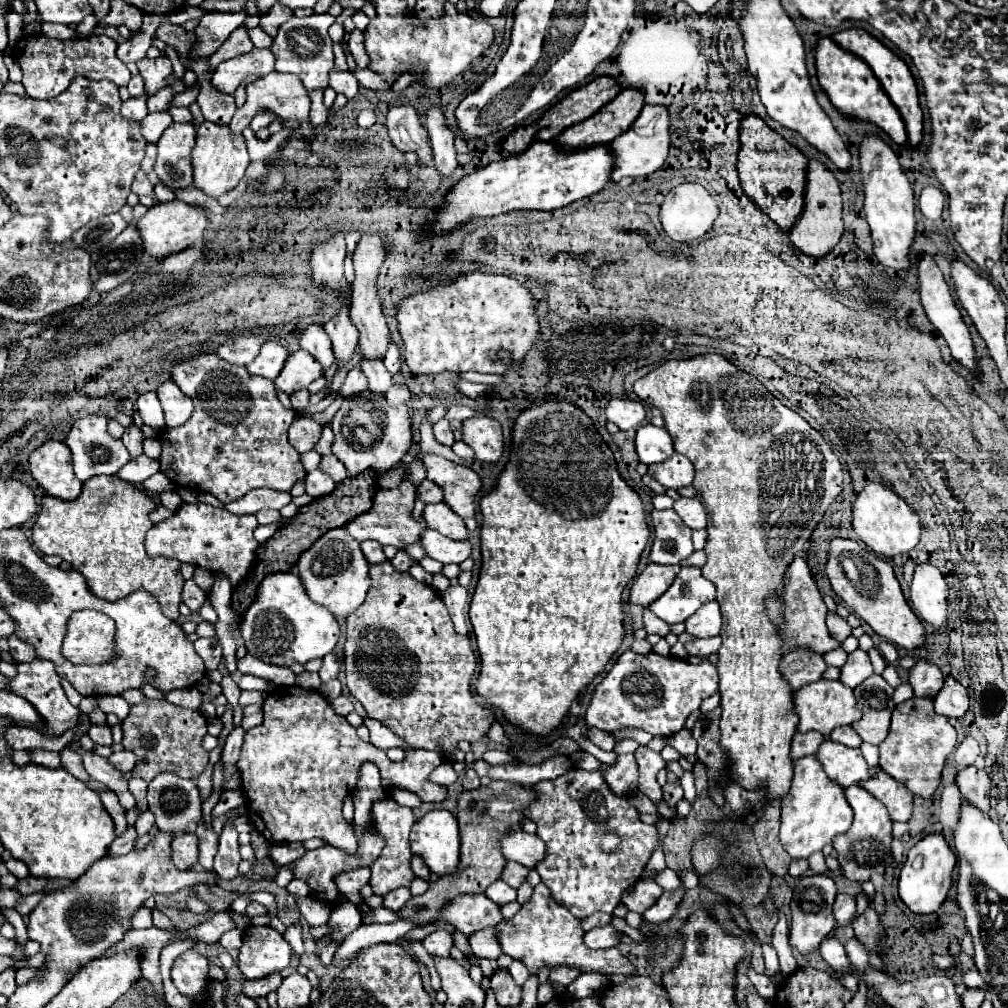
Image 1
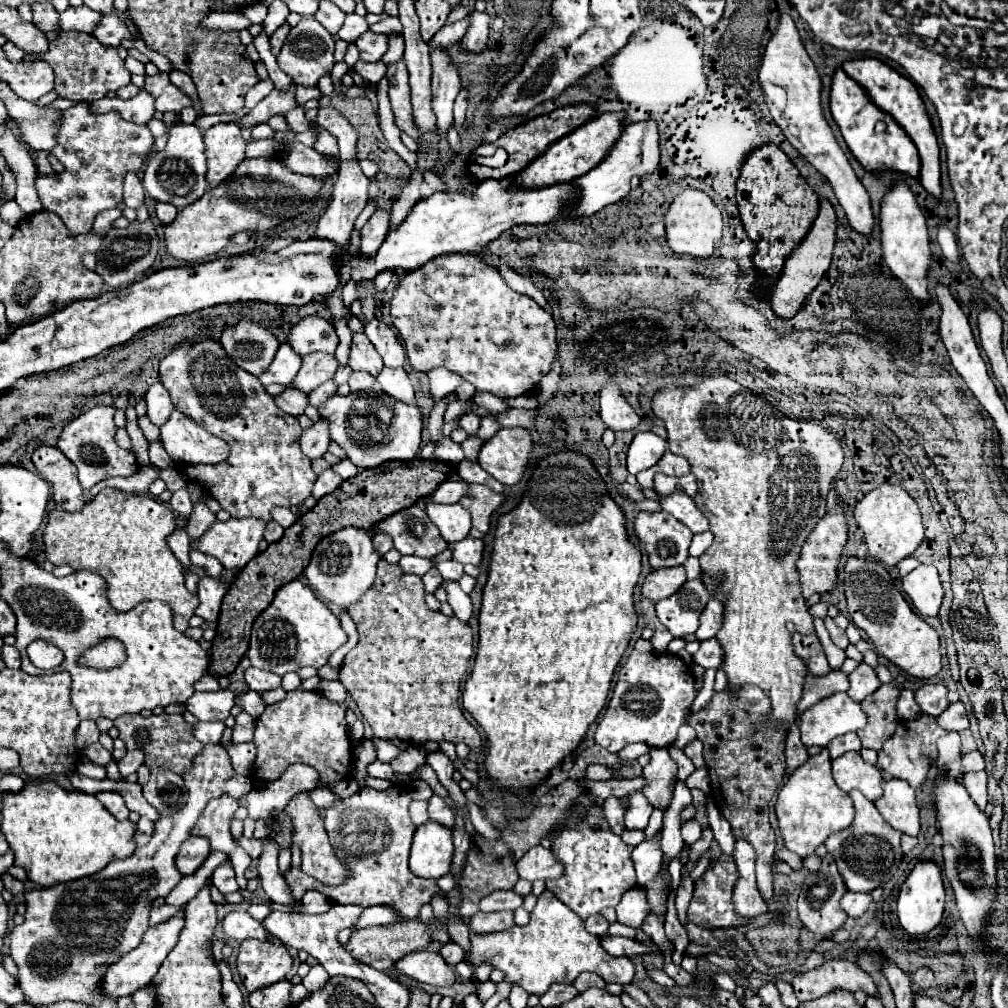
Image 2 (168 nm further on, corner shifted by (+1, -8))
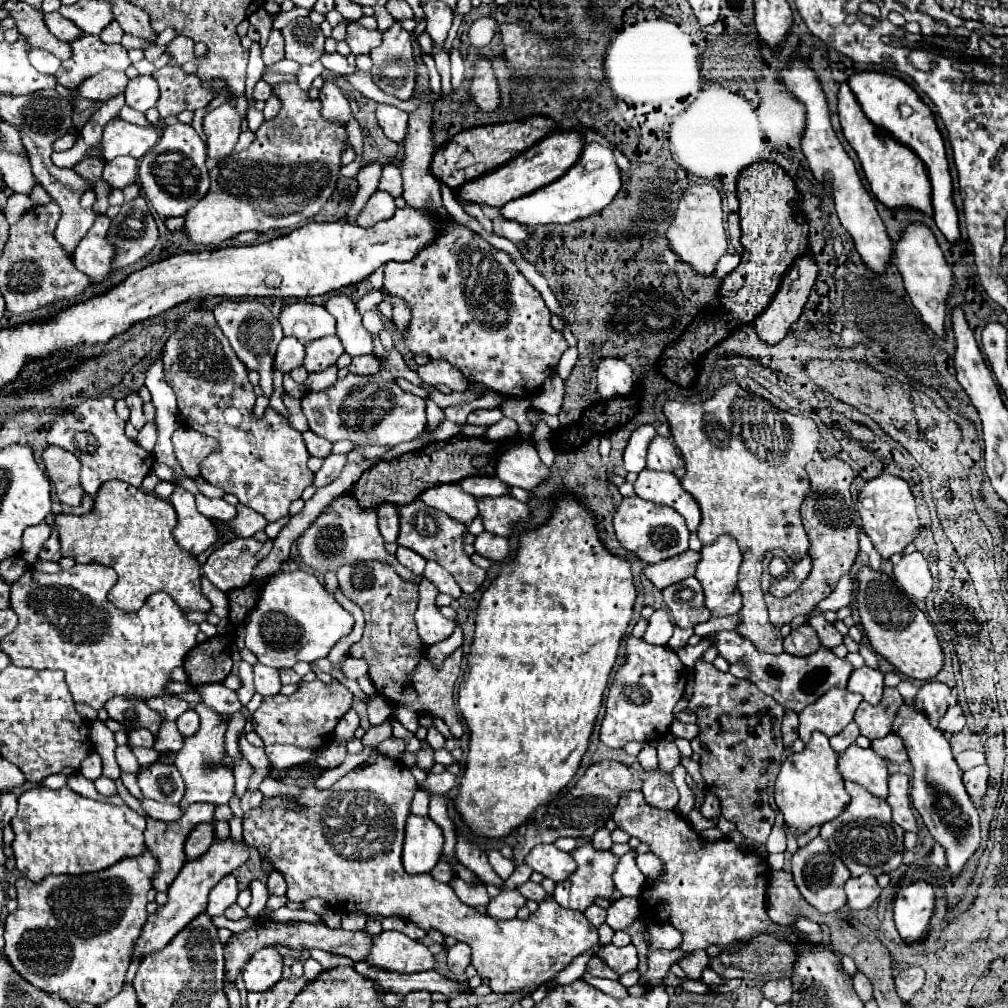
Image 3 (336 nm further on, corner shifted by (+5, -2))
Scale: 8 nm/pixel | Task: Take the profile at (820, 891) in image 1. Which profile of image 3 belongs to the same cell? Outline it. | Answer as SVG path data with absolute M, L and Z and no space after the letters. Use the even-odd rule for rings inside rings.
M819 836L815 840L811 840L805 848L799 848L799 852L791 860L791 866L793 866L795 886L799 888L801 896L813 908L817 908L817 912L829 914L829 912L837 912L845 906L847 898L845 898L845 892L843 892L843 884L849 878L849 870L845 868L845 864L841 860L837 860L837 856L833 856L829 852L827 844Z

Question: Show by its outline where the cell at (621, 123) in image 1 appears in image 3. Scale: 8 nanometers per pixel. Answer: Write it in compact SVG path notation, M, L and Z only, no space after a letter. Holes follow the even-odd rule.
M581 130L553 132L547 138L539 140L533 148L525 150L515 160L511 160L509 164L503 164L503 168L497 168L495 172L489 172L469 184L463 184L459 188L459 200L471 200L477 204L487 204L487 206L505 206L509 200L527 196L533 190L539 190L539 188L555 182L573 164L577 164L579 156L583 154L583 146L585 146L585 142L583 142Z

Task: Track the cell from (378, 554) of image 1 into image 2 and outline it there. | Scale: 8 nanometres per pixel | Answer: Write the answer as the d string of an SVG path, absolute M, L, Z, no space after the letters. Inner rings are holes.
M377 532L377 534L373 534L373 546L375 546L375 550L383 556L387 550L393 548L393 540L389 538L389 534Z

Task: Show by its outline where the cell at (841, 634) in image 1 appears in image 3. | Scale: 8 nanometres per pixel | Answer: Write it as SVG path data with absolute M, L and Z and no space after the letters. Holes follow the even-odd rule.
M815 616L809 620L809 624L817 630L819 634L819 640L825 648L835 648L843 642L843 636L839 634L839 630L835 628L835 624L829 624L823 616Z

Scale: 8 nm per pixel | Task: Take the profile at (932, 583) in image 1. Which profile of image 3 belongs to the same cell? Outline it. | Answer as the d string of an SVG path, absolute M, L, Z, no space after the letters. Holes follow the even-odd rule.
M921 552L903 556L901 562L893 568L893 572L903 590L915 600L925 600L933 590L933 578L927 560L921 556Z

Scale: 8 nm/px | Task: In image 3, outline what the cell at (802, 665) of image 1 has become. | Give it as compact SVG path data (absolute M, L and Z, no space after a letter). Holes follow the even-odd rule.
M803 624L791 630L791 634L783 640L783 648L787 654L793 656L811 656L821 648L821 642L817 632L809 624Z

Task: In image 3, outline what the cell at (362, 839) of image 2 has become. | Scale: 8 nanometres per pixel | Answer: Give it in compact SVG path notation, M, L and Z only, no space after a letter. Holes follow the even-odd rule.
M379 756L369 768L361 772L349 772L327 790L317 790L315 786L303 788L303 794L295 798L303 806L301 812L293 812L287 808L265 810L263 806L253 808L245 814L243 836L247 844L257 846L259 852L267 848L273 868L281 872L287 882L287 900L303 902L309 896L319 896L341 914L363 910L367 914L379 916L401 916L423 930L435 928L445 936L453 936L471 948L471 966L475 966L481 978L489 978L489 986L493 992L519 992L525 988L537 988L553 980L563 968L571 964L573 958L585 954L587 950L593 950L593 956L601 958L617 974L637 970L637 950L633 944L623 948L603 944L601 950L597 928L593 928L593 924L589 924L589 920L581 912L559 906L553 896L541 900L539 908L527 920L493 920L491 916L463 904L449 884L437 882L431 874L409 876L403 868L401 852L409 804L417 788L419 786L411 770L401 760Z

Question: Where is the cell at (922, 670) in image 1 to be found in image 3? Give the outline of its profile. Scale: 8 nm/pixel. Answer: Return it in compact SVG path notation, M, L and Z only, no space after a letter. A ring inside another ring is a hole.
M925 682L917 692L921 710L927 714L933 726L939 722L939 718L947 710L947 694L949 694L949 688L941 682Z

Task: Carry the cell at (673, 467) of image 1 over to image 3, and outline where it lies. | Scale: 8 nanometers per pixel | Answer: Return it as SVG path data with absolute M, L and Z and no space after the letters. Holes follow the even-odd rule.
M655 436L649 444L649 454L647 454L647 468L651 470L661 470L661 472L675 472L677 468L685 466L685 460L677 452L675 444L669 438Z

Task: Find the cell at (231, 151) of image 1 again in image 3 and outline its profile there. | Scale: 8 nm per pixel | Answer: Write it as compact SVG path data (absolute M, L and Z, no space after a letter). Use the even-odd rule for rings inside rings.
M229 102L207 112L203 118L203 130L207 136L207 156L213 160L227 158L241 134L241 116Z

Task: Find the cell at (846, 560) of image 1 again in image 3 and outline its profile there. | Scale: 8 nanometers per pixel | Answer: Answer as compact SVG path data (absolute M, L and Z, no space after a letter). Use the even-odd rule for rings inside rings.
M869 566L857 570L857 614L873 650L889 660L899 672L915 680L929 680L943 666L943 652L927 616L897 588L897 584L883 572Z

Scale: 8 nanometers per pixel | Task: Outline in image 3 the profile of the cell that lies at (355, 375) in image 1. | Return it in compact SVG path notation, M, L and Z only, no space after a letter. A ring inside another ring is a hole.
M357 356L353 358L353 362L349 364L349 372L355 376L375 376L379 370L377 358L375 356Z

